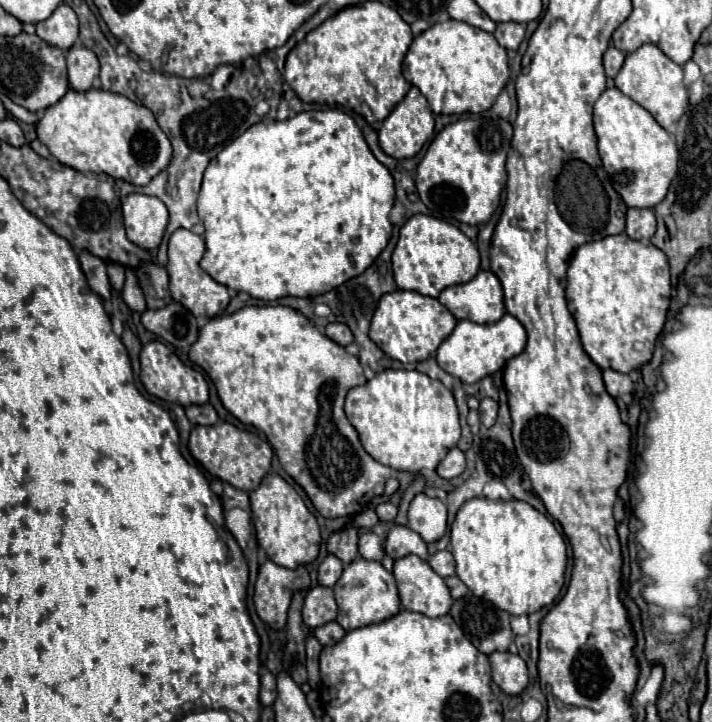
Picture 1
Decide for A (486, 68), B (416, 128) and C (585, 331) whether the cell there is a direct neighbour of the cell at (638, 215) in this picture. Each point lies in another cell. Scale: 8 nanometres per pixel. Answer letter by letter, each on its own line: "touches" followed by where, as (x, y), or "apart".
A: apart
B: apart
C: touches (635, 238)

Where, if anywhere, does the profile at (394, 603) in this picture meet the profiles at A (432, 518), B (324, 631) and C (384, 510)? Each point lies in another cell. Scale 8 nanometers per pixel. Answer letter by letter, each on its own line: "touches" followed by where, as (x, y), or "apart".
A: apart
B: touches (340, 625)
C: apart

